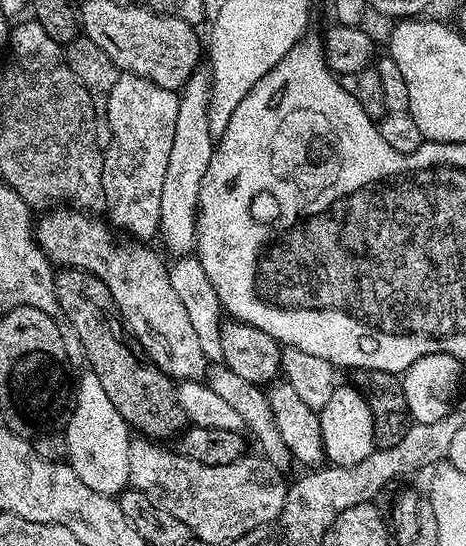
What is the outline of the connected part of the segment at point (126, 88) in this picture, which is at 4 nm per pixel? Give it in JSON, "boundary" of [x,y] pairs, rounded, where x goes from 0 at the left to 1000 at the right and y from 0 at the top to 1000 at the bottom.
{"boundary":[[[262,134],[249,159],[232,174],[232,233],[236,262],[225,267],[223,364],[225,388],[236,390],[232,405],[247,421],[264,419],[273,436],[298,445],[322,445],[341,432],[343,350],[352,342],[352,321],[361,315],[361,277],[369,277],[369,247],[378,240],[384,172],[371,163],[354,163],[288,134]]]}

